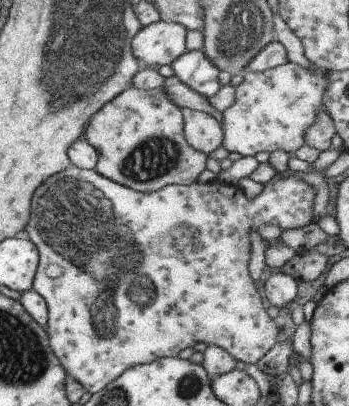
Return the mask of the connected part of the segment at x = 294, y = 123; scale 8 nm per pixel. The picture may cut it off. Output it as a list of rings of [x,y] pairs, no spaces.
[[[286,62],[262,71],[243,71],[242,82],[235,88],[234,102],[222,115],[221,146],[242,156],[267,156],[276,149],[295,152],[306,145],[305,133],[320,111],[324,111],[323,93],[329,79],[326,68],[304,68]]]

